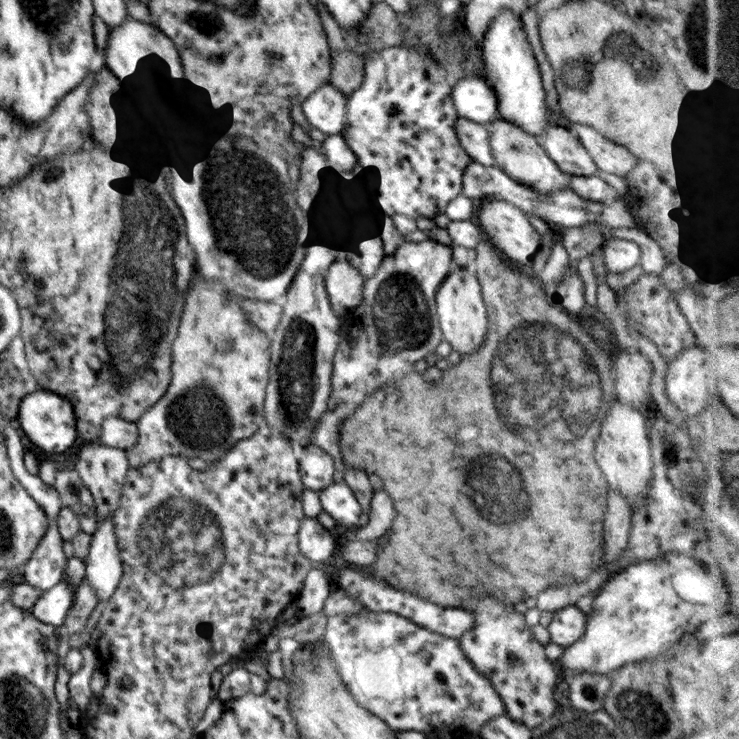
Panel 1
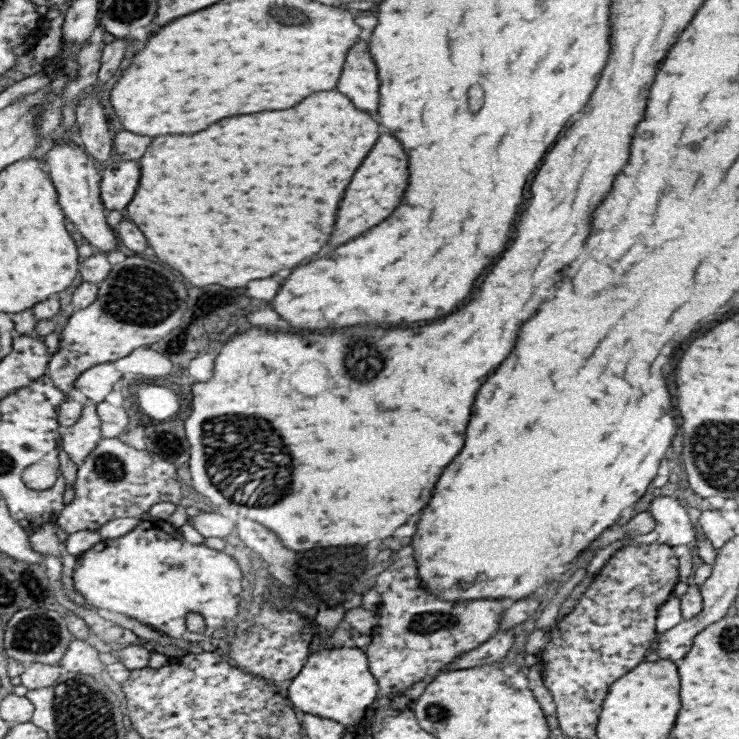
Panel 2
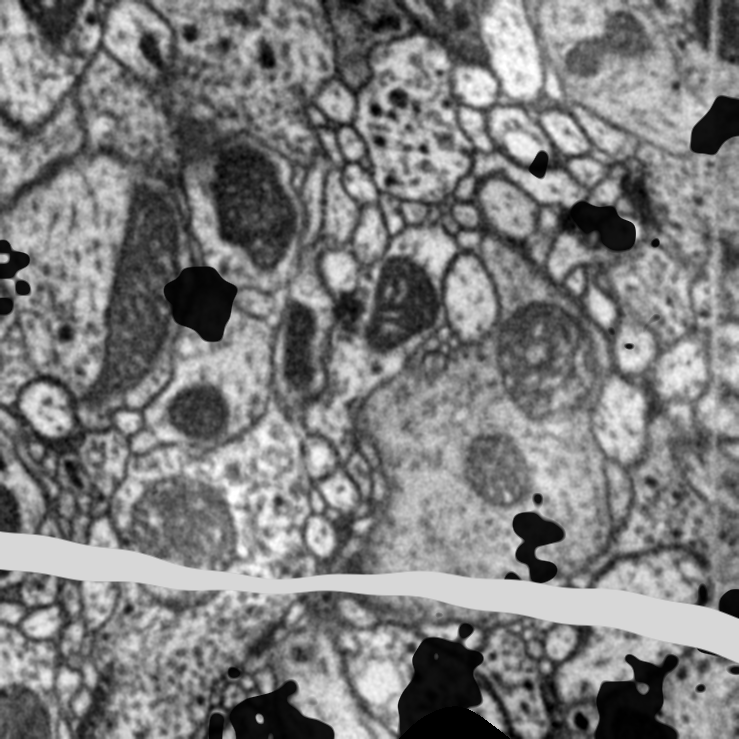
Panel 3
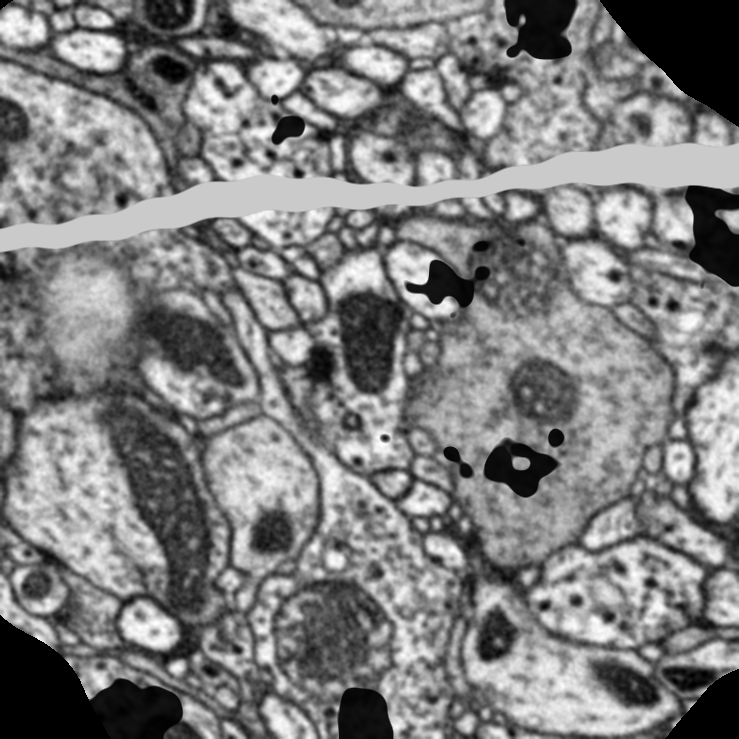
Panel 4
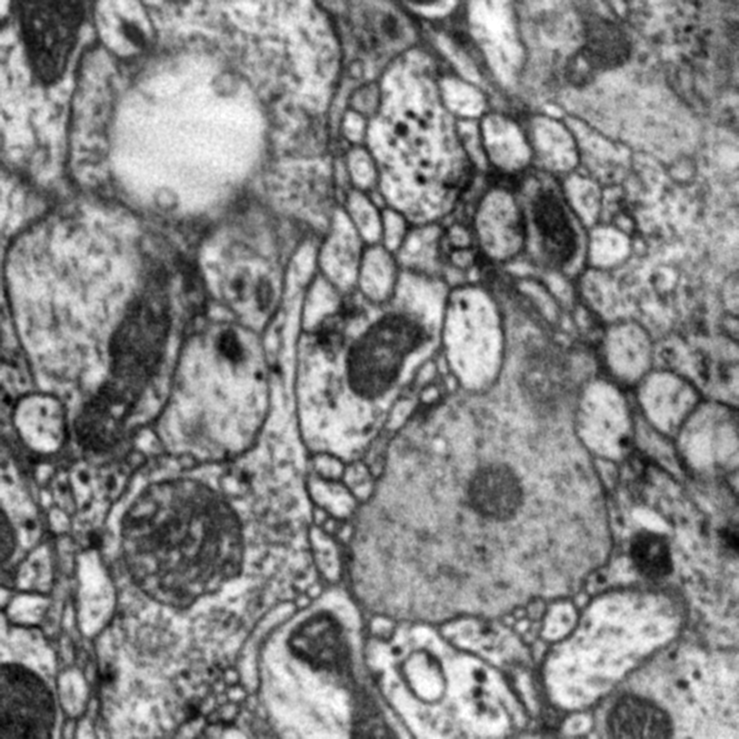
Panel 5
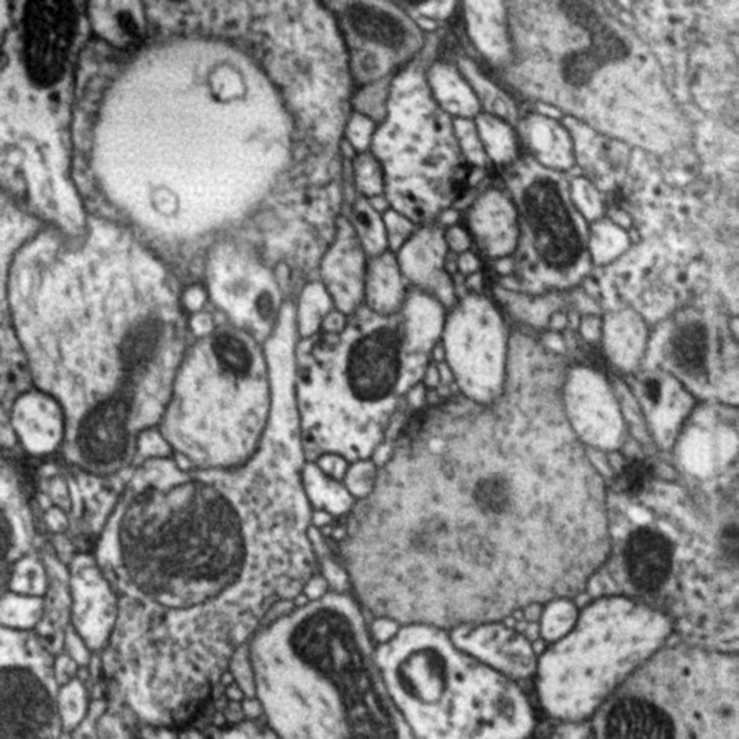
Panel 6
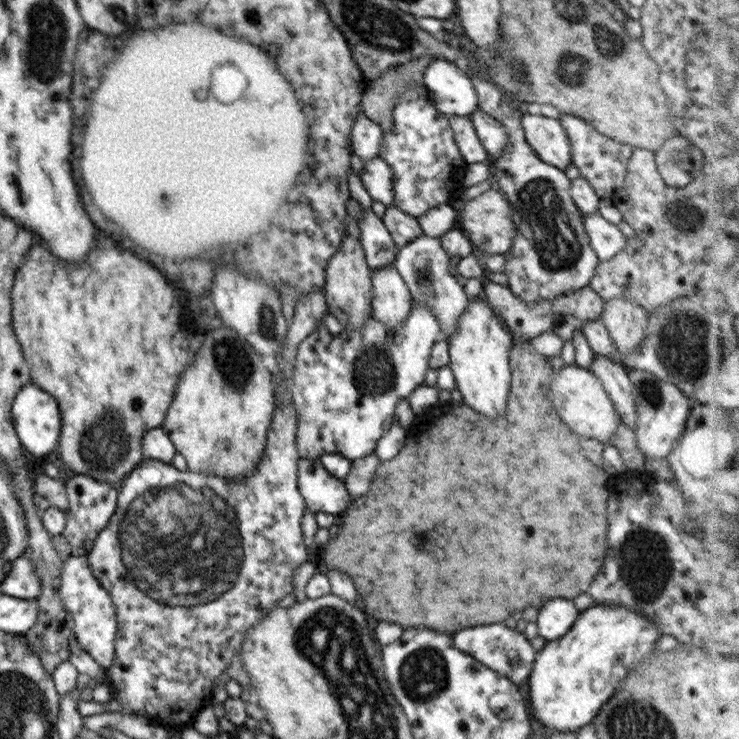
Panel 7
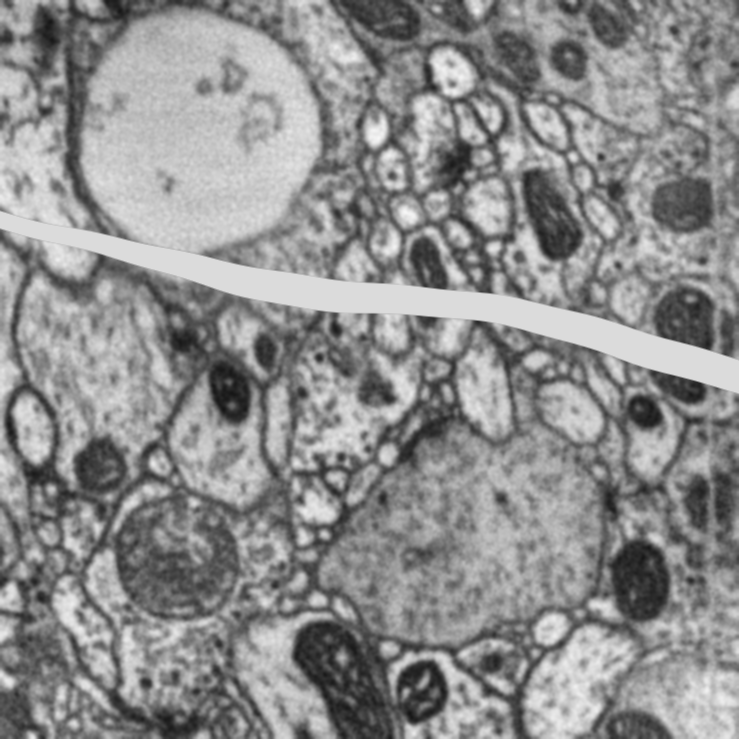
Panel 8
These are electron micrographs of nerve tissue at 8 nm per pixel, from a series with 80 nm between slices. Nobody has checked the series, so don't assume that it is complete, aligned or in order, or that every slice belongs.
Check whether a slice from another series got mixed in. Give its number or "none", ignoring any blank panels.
2

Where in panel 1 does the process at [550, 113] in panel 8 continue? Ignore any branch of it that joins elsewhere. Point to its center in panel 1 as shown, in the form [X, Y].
[567, 152]

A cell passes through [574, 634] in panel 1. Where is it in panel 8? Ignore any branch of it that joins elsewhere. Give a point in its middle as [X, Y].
[551, 629]

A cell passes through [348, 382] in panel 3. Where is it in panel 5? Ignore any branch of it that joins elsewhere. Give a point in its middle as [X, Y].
[345, 391]

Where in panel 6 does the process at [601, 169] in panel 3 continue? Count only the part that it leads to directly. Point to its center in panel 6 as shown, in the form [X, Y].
[589, 201]

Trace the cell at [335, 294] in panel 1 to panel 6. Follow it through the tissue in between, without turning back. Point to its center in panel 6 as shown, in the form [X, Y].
[315, 302]

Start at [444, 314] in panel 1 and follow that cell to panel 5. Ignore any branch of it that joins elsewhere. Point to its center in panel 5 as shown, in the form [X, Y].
[473, 341]

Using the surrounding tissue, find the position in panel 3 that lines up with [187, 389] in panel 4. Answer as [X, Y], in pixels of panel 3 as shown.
[222, 250]

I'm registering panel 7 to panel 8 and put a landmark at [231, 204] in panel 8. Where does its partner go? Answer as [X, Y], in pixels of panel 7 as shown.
[228, 216]

